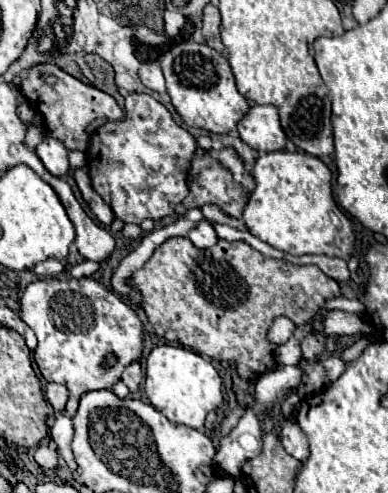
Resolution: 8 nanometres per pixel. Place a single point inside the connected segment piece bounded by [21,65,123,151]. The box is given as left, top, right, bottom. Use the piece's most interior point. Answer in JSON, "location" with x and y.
{"location":[68,106]}

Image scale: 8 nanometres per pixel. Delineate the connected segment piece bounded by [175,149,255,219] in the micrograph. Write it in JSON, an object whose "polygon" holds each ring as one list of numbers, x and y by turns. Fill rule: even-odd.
{"polygon":[[197,149,195,151,195,157,193,157,193,167,191,167,191,173,187,177,187,187,189,187,189,195,177,205,175,213,177,215,183,215,185,211,193,209,193,207,201,207,205,203,215,203,223,209,223,213,231,215,231,217,237,217,241,219,241,213,255,189,255,179,253,175,249,175,247,171,241,171,237,173,237,177,219,163,219,159,215,159,211,155,211,151,205,151,205,149]]}

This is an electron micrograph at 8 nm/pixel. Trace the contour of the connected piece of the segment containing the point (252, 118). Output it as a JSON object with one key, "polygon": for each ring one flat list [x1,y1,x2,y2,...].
{"polygon":[[251,105,245,117,239,119,237,131,249,147,261,153,281,151,285,145,285,133,279,125,279,115,273,105]]}

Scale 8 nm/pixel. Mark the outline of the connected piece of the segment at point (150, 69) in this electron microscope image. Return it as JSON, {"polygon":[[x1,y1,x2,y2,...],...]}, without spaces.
{"polygon":[[143,63,139,69,139,79,143,81,143,85,151,91,157,91,159,95,167,93,165,89,165,79,163,79,163,71,157,63]]}

